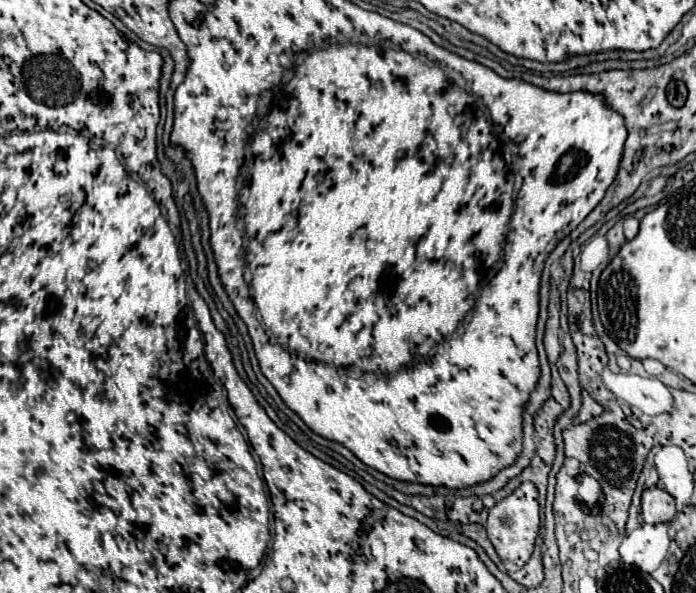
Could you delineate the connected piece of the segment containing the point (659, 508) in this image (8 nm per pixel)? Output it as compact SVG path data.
M659 486L645 488L641 496L641 516L643 522L649 524L671 522L675 516L675 498Z

